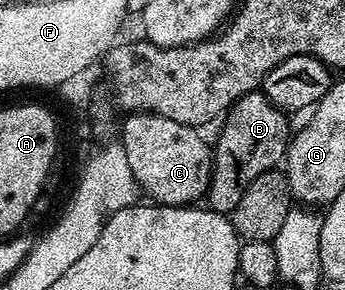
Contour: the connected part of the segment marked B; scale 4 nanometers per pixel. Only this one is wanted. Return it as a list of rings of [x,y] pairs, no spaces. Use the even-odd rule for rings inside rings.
[[[251,90],[249,94],[242,96],[227,110],[223,122],[224,127],[221,128],[216,142],[214,138],[212,179],[208,185],[206,206],[216,214],[231,216],[234,208],[238,208],[238,200],[242,200],[242,192],[246,192],[246,188],[250,188],[250,184],[254,184],[254,180],[258,180],[258,176],[262,176],[262,172],[275,170],[285,161],[290,141],[290,129],[288,130],[290,118],[278,108],[274,108],[274,104],[270,104],[270,100],[263,92]]]

